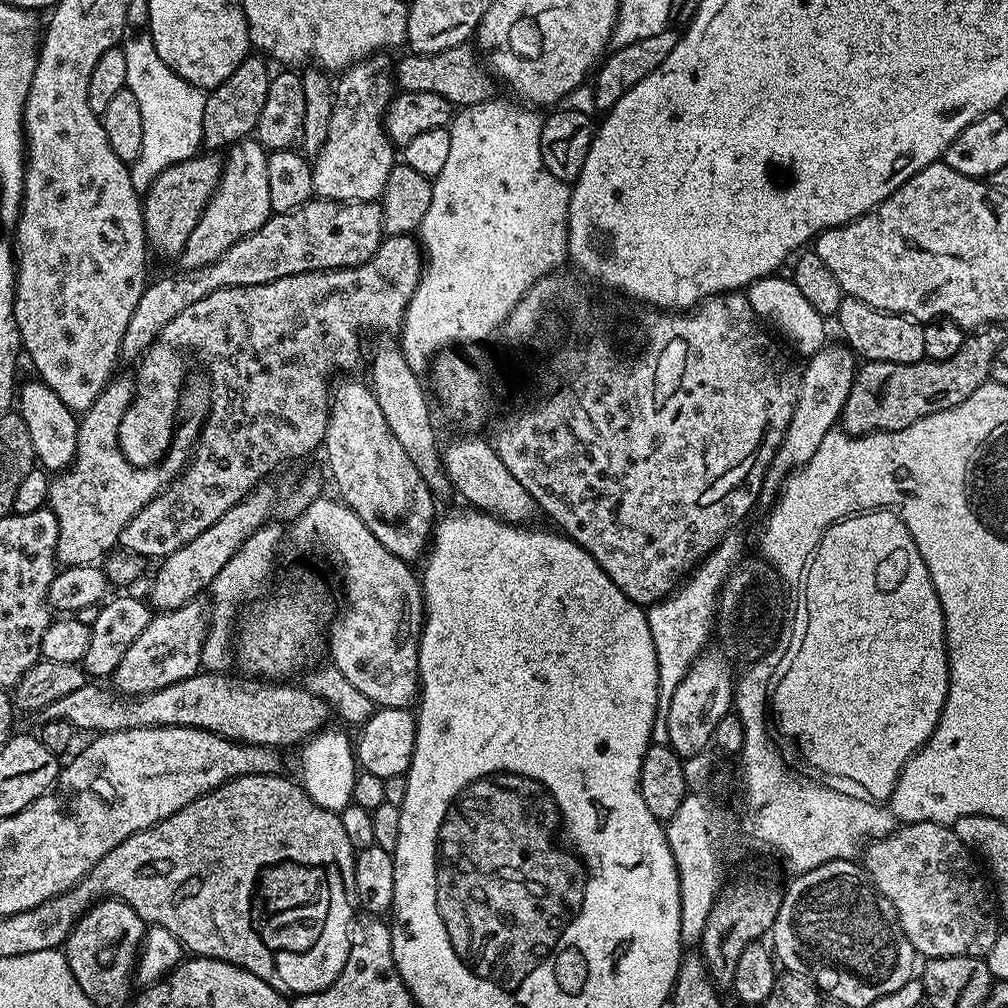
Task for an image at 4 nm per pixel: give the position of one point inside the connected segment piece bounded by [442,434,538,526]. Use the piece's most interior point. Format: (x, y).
(473, 467)

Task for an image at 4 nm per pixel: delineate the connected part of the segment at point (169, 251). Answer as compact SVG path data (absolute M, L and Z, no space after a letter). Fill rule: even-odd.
M197 154L191 160L170 166L143 193L144 239L148 241L149 249L164 260L175 261L183 254L194 226L198 226L198 218L220 185L224 173L223 159L216 154L204 155L208 156Z

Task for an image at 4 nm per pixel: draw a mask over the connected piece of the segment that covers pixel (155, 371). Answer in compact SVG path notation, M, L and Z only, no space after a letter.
M385 235L374 253L365 264L358 265L355 268L342 268L336 271L308 272L300 273L297 276L280 277L276 281L266 282L265 284L255 284L254 286L234 286L233 288L223 288L214 294L210 294L206 298L202 298L202 302L194 302L194 306L186 306L186 310L182 310L182 314L178 314L178 318L174 318L174 322L166 322L166 326L158 334L158 338L151 344L147 352L144 353L139 361L140 369L134 372L134 391L132 393L132 401L126 410L126 414L120 423L118 430L118 438L120 439L120 449L122 454L130 461L135 468L148 468L151 464L159 464L165 456L168 455L168 449L172 447L174 439L174 429L178 423L178 405L182 395L182 389L185 387L184 380L184 356L180 352L196 352L200 348L200 352L204 355L204 364L206 370L218 370L218 374L224 370L226 376L230 376L228 370L248 370L248 408L250 408L250 432L248 432L248 440L230 440L230 438L218 438L218 442L207 440L206 442L198 442L195 447L194 455L191 457L188 469L190 469L190 494L186 496L182 490L170 494L168 498L162 498L164 504L164 544L170 546L170 550L178 550L182 546L186 546L186 542L194 542L194 538L198 538L198 534L202 534L202 530L206 530L210 526L214 526L214 522L218 522L218 518L222 518L222 514L226 514L226 510L230 510L230 506L234 506L238 502L242 502L242 498L247 496L253 488L257 487L261 482L269 479L268 475L279 466L283 460L296 460L299 456L308 456L312 451L319 449L324 442L324 435L328 429L328 413L330 411L330 383L328 384L328 376L332 376L336 372L336 368L340 374L348 374L352 367L360 360L360 339L363 338L364 332L384 332L380 334L399 333L404 326L404 315L410 306L410 298L414 298L414 290L418 290L418 282L420 281L420 273L422 271L422 245L415 235L407 236L390 236Z

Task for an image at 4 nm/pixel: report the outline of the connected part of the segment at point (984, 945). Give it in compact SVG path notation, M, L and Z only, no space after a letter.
M918 822L917 824L897 827L889 832L888 835L873 839L863 849L862 867L867 872L868 879L872 881L874 887L887 898L890 906L894 906L896 920L899 922L901 930L906 934L912 949L921 957L966 955L984 958L987 957L988 951L994 946L996 939L999 938L1002 924L998 919L998 904L994 899L993 889L990 887L989 881L986 879L985 873L982 871L981 865L978 863L972 849L964 845L962 838L958 838L955 827L946 824L935 824L934 822Z

